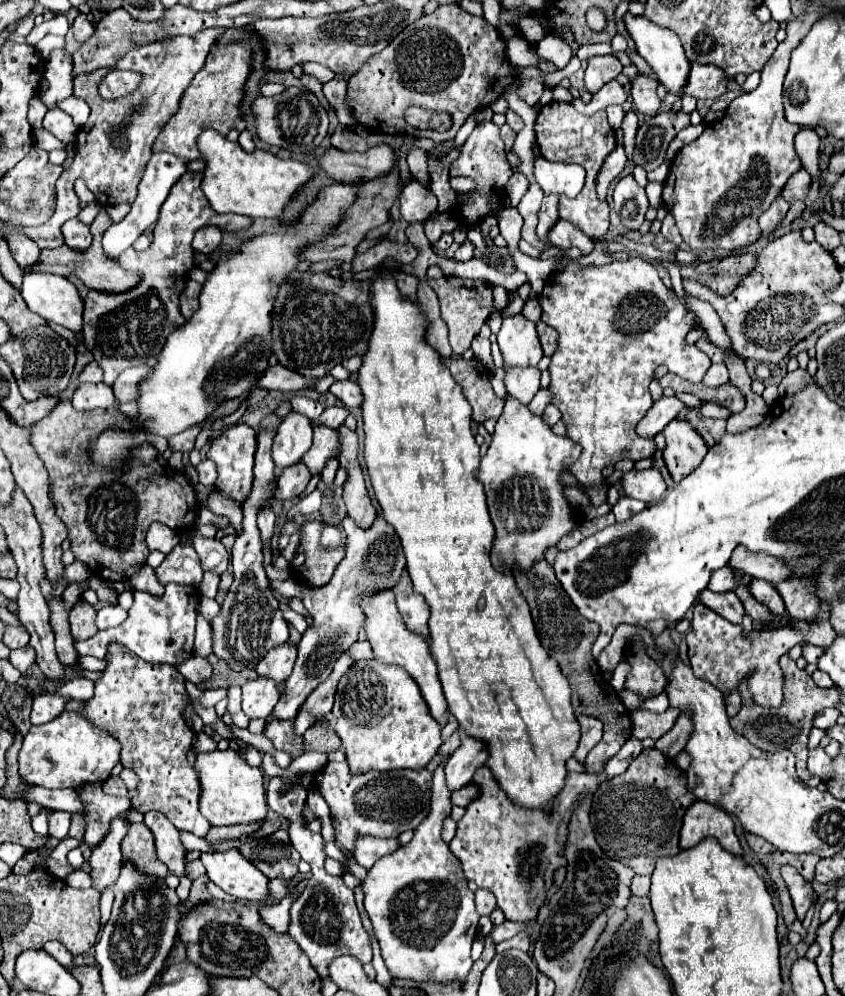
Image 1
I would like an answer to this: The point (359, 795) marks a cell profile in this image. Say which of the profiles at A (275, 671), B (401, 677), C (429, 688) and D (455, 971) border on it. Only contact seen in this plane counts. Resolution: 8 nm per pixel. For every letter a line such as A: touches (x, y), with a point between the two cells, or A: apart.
A: apart
B: touches (379, 770)
C: apart
D: touches (429, 803)

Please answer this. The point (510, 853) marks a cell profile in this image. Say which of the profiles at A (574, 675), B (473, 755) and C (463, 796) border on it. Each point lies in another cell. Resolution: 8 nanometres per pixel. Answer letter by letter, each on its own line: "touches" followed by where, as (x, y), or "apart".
A: touches (608, 759)
B: touches (475, 772)
C: touches (478, 793)

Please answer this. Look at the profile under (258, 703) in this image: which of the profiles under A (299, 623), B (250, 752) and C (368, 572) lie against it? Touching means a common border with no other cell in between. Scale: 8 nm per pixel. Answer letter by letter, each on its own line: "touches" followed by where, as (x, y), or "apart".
A: apart
B: apart
C: touches (275, 704)

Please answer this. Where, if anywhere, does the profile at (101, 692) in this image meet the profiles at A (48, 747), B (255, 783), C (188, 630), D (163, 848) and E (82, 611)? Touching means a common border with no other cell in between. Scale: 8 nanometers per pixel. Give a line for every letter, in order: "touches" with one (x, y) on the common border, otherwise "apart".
A: touches (104, 730)
B: touches (200, 797)
C: touches (136, 654)
D: touches (165, 815)
E: apart

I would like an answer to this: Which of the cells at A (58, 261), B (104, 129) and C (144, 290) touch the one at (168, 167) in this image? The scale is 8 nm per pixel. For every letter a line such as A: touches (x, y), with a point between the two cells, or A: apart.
A: touches (102, 247)
B: touches (141, 177)
C: touches (166, 197)

